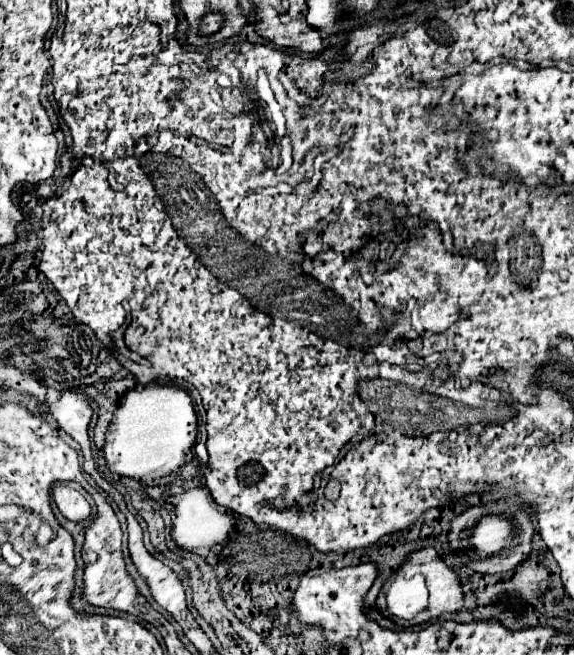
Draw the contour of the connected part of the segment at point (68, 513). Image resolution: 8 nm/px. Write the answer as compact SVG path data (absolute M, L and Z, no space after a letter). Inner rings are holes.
M55 485L53 487L53 497L57 503L57 509L63 509L63 515L71 521L85 521L91 517L91 505L87 499L71 489L69 485Z

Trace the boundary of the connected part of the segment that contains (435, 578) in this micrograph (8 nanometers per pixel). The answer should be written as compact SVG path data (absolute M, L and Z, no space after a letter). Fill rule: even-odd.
M435 555L421 569L429 589L429 609L421 613L421 623L439 619L443 613L459 613L463 609L459 575Z

